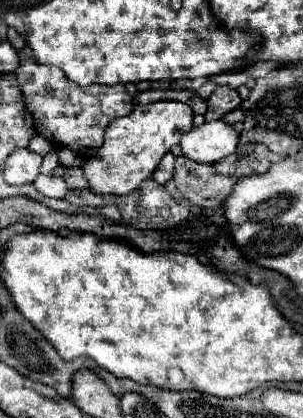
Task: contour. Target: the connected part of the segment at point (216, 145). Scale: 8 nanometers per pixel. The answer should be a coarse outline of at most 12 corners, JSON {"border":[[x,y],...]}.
{"border":[[206,121],[182,135],[182,155],[214,163],[236,151],[238,133]]}

